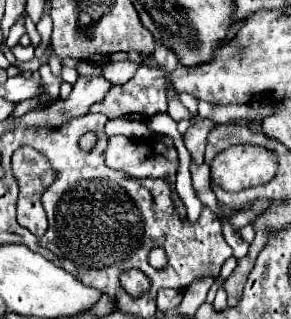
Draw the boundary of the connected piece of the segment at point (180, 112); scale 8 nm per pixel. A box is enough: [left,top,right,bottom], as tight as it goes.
[167,86,191,122]

